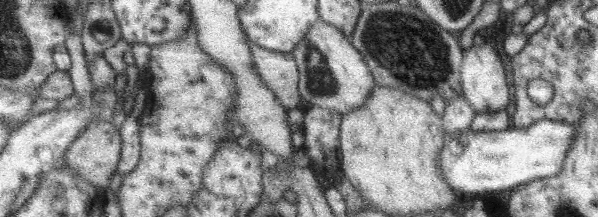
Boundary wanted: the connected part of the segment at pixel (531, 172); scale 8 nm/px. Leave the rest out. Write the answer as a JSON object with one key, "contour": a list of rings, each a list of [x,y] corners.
{"contour":[[[541,119],[525,128],[446,133],[441,151],[441,172],[452,189],[483,197],[494,191],[514,190],[533,179],[558,175],[574,143],[578,124]]]}

